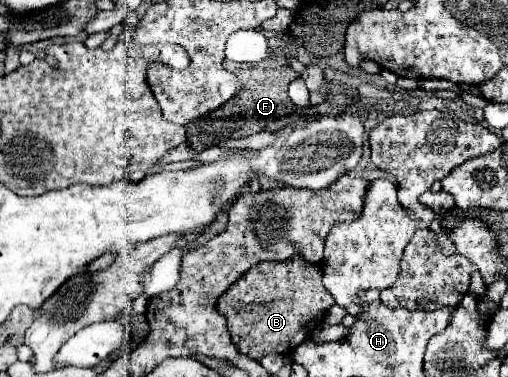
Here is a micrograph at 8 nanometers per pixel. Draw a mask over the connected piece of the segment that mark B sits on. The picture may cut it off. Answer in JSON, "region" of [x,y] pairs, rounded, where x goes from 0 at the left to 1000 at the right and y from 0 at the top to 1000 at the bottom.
{"region":[[[581,676],[565,692],[522,692],[494,708],[478,735],[470,735],[427,798],[427,820],[447,841],[451,883],[470,926],[470,936],[510,958],[530,936],[577,936],[612,883],[636,857],[648,814],[659,809],[659,793],[632,751],[632,708],[600,692],[593,676]]]}

